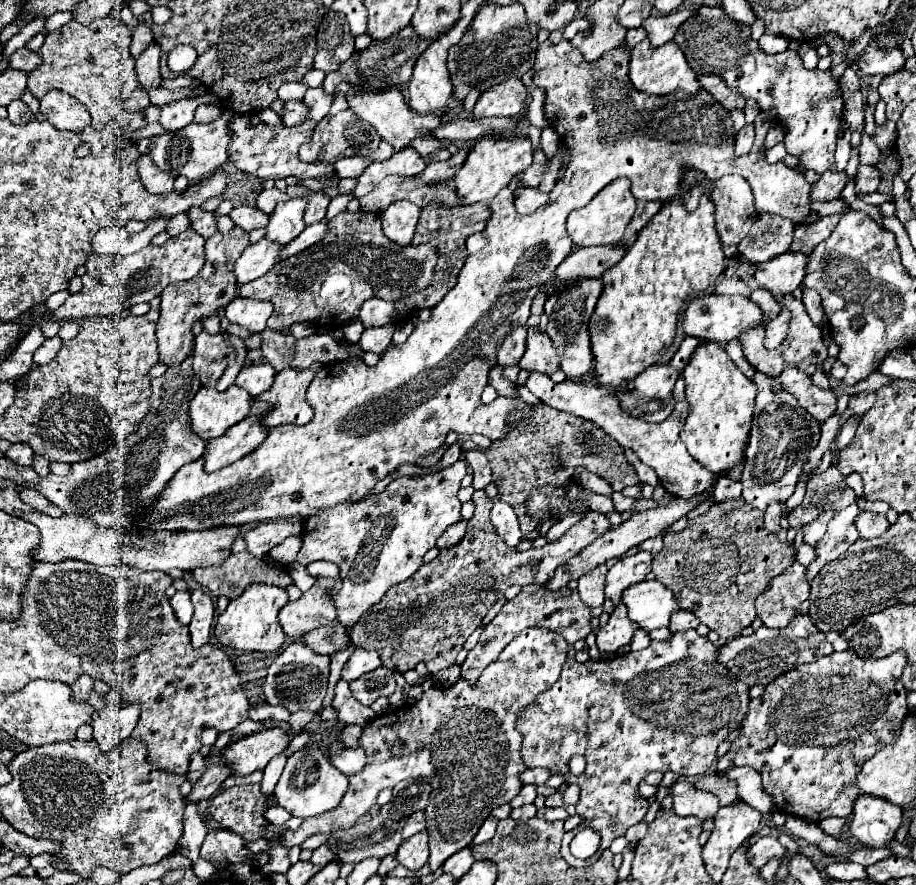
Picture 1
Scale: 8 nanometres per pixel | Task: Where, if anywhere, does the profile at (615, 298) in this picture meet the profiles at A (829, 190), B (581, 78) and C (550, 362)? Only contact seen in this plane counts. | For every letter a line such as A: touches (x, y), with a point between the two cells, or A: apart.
A: apart
B: touches (681, 180)
C: apart

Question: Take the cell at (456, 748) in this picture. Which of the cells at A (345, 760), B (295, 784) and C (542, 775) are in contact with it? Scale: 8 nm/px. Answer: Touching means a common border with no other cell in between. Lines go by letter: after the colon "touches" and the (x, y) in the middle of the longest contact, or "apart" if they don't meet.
A: touches (364, 764)
B: touches (335, 807)
C: touches (521, 775)

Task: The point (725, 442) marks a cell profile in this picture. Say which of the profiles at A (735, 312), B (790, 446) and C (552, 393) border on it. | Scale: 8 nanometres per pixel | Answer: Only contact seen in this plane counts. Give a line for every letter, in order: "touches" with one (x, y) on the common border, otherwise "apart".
A: touches (715, 341)
B: touches (752, 415)
C: touches (682, 428)

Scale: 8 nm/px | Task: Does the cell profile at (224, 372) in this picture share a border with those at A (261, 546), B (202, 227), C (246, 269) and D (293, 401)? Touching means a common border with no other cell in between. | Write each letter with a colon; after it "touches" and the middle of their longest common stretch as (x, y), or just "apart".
A: apart
B: apart
C: apart
D: apart

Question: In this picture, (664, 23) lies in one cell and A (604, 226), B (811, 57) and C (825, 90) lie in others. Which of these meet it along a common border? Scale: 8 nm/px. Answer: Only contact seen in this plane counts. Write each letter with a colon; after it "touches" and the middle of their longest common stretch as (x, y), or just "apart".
A: apart
B: apart
C: touches (684, 21)

